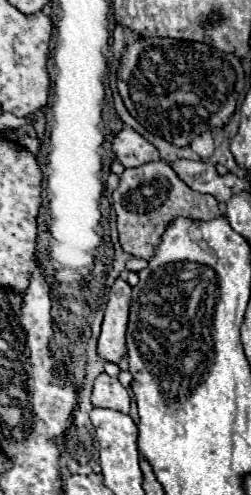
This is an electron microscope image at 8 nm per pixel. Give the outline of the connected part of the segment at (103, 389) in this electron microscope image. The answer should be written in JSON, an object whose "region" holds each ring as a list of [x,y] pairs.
{"region":[[[102,372],[94,382],[92,404],[100,406],[100,408],[112,408],[112,410],[129,414],[130,395],[127,388],[120,384],[118,378],[112,378],[106,372]]]}

